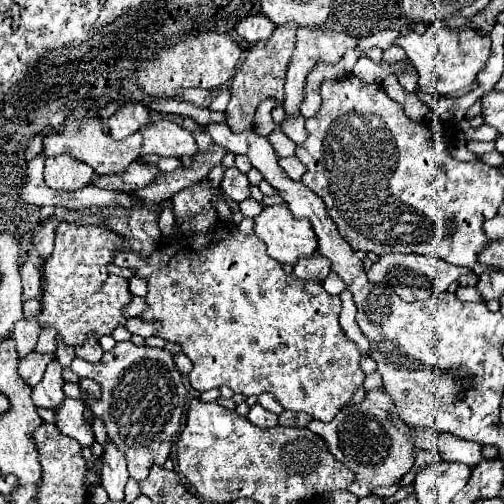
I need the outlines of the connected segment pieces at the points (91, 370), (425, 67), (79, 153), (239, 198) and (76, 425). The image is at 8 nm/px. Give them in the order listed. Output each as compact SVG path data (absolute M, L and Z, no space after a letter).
M119 342L111 352L105 352L101 362L91 364L85 360L75 358L71 370L79 376L79 380L87 378L99 384L101 396L95 398L89 394L87 402L93 412L93 418L101 418L107 430L109 440L125 454L129 476L135 480L143 480L151 466L163 466L171 454L171 446L175 436L181 432L181 420L189 402L189 390L183 382L183 374L177 370L173 354L165 348L149 348L149 346L135 346L133 342Z
M429 24L423 34L409 32L395 40L405 54L407 60L417 68L419 72L419 86L429 94L447 96L459 90L465 90L475 78L479 68L489 56L491 50L491 38L485 34L477 34L473 28L461 28L461 30L449 30L445 24Z
M91 118L87 124L71 122L61 134L49 132L45 138L43 154L45 156L57 156L57 154L73 156L73 158L89 164L97 174L105 176L105 174L123 174L127 170L127 164L131 164L133 160L139 158L139 150L141 150L141 134L139 132L117 142L111 136L107 136L103 122Z
M229 168L221 180L221 190L235 202L243 202L251 196L247 174L241 174L237 168Z
M65 400L61 408L55 410L57 428L63 434L77 440L81 446L91 446L95 442L93 426L85 420L85 402L83 400Z

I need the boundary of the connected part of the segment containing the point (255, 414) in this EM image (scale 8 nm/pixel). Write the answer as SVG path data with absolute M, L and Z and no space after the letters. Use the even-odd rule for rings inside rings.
M261 404L251 406L251 410L247 414L247 420L257 428L273 428L273 426L277 426L277 414L265 410Z

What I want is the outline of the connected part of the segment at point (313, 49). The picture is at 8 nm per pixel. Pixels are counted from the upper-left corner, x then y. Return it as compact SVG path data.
M299 28L297 30L297 42L295 42L295 52L293 52L293 60L289 64L287 70L287 82L285 82L285 114L295 118L299 116L299 106L303 102L305 96L305 84L307 84L307 76L313 72L313 68L317 64L333 64L337 62L349 48L357 46L357 38L347 36L347 34L337 34L333 30L321 30L321 28Z

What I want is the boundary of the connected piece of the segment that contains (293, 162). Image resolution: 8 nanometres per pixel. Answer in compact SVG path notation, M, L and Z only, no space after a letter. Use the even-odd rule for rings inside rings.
M289 156L289 158L279 158L279 164L283 166L283 170L287 172L287 176L291 176L293 180L299 180L305 172L305 166L299 162L297 156Z

